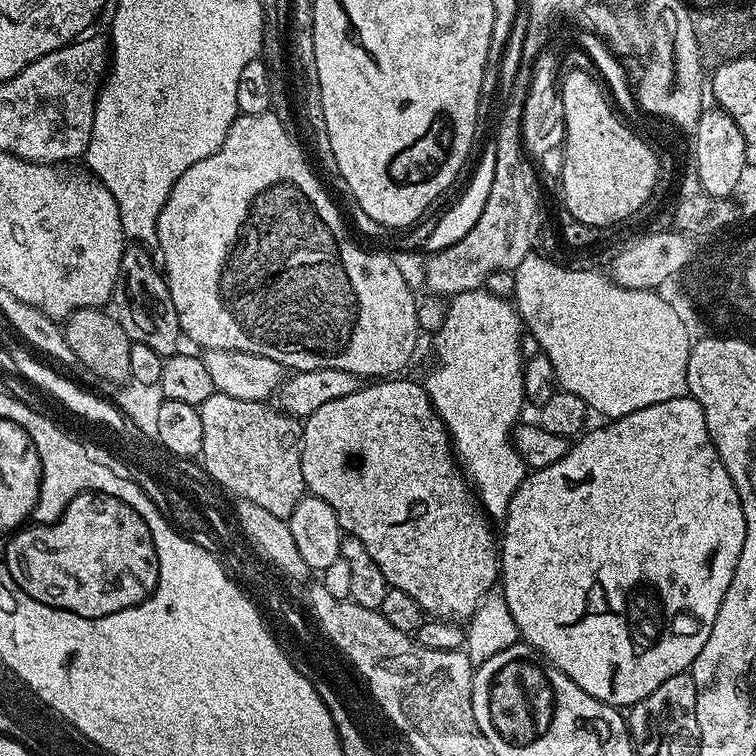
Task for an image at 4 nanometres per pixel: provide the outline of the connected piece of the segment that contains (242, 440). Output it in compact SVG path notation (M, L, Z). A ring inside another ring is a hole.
M213 391L212 396L206 398L206 402L202 402L198 407L202 418L200 456L202 461L204 460L202 468L207 479L224 492L225 490L233 492L236 500L245 499L254 502L257 508L270 510L276 516L288 517L294 510L294 506L298 506L298 502L306 495L300 453L300 439L304 433L301 421L263 400L246 402L242 398L230 398L230 394L217 391Z

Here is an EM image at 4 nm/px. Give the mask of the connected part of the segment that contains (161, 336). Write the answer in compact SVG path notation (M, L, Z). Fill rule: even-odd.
M135 242L129 243L122 254L120 275L116 282L116 291L112 293L111 303L116 304L114 315L122 330L132 339L133 344L150 346L162 357L175 356L181 351L182 333L178 322L178 310L170 298L168 282L158 267L157 261L147 247Z

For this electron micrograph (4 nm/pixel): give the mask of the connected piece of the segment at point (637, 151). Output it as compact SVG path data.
M575 72L567 82L560 82L559 107L564 108L564 165L558 177L558 183L564 187L563 210L569 211L579 222L588 223L597 230L604 230L608 220L620 222L631 221L628 214L634 208L641 211L639 200L644 200L646 188L653 183L653 158L649 155L653 149L651 143L647 143L636 132L631 132L618 115L617 109L606 99L601 91L596 91L595 86L590 86L586 78L581 78L580 73Z

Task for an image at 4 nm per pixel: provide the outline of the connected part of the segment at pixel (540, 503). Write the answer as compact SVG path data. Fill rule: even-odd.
M685 394L670 398L670 402L654 402L654 406L646 406L646 410L634 410L634 414L601 424L604 425L593 432L585 431L569 447L568 453L558 458L558 462L525 475L522 486L518 486L511 499L507 515L502 518L504 536L502 532L498 542L498 580L506 604L510 606L510 614L514 614L520 640L537 648L547 663L562 670L570 682L582 686L590 698L598 698L613 708L628 710L642 702L642 698L654 694L666 678L689 671L694 658L698 658L698 650L706 646L706 638L710 638L710 630L714 630L714 618L718 618L718 606L722 606L730 578L734 578L734 570L742 554L742 542L746 542L746 518L742 514L738 490L730 474L726 474L726 466L722 466L722 458L710 438L710 430L706 430L706 414L702 414L702 406L698 406L691 396Z

